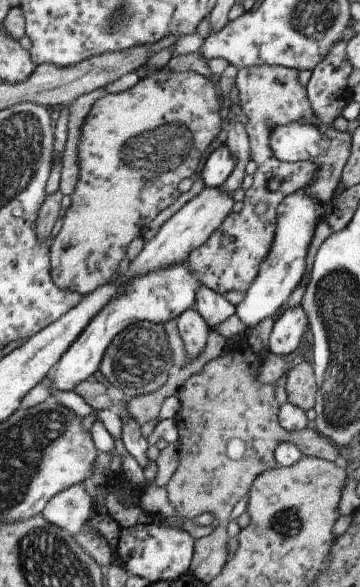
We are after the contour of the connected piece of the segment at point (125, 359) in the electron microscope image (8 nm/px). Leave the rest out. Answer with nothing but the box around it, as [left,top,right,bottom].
[99,321,175,398]

